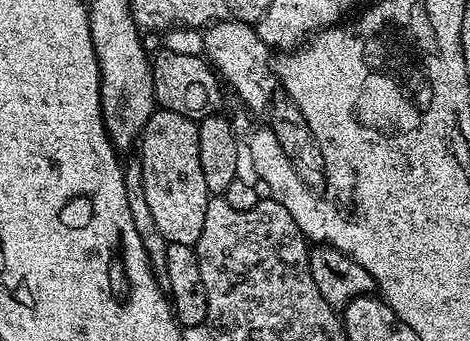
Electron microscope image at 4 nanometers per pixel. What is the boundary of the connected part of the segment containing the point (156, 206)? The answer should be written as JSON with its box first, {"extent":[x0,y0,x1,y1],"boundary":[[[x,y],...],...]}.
{"extent":[138,108,210,247],"boundary":[[[157,108],[150,115],[138,142],[138,160],[142,167],[142,187],[150,215],[169,245],[182,243],[193,247],[206,227],[206,207],[210,194],[202,176],[202,159],[198,156],[198,124],[178,111]]]}

